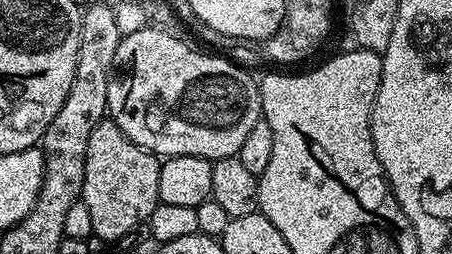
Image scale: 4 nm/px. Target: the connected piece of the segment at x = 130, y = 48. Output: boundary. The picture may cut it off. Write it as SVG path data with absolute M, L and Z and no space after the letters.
M148 25L136 33L123 35L114 54L114 70L108 81L106 110L109 122L115 123L136 145L159 157L191 155L213 161L237 156L252 125L262 119L259 80L253 79L247 68L231 63L221 54L207 53L197 46L189 47L174 33L170 29Z

